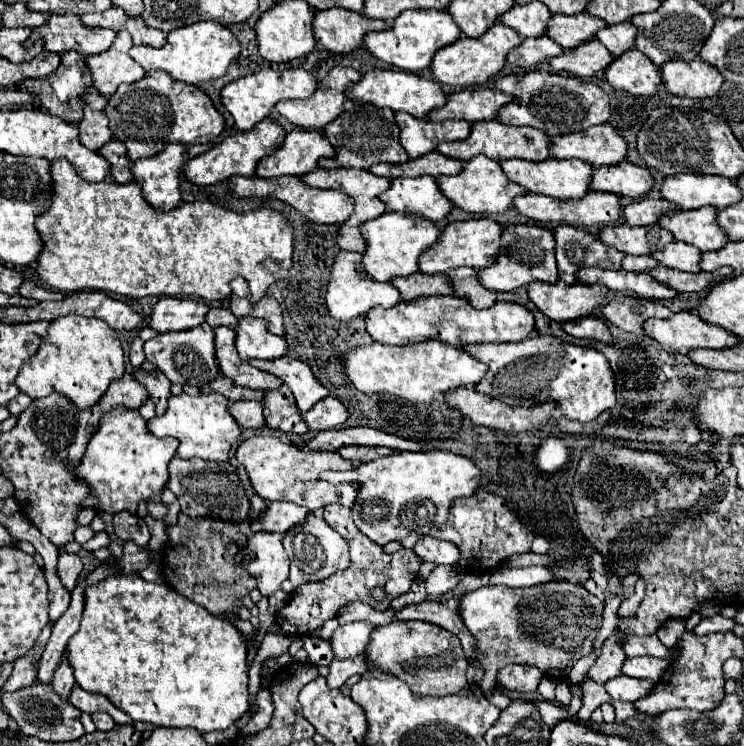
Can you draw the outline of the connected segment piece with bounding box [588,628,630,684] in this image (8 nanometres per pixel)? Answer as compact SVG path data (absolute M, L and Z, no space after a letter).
M616 628L602 644L602 654L596 658L596 662L590 666L588 670L588 678L592 678L598 684L606 684L610 678L616 678L622 672L622 664L626 660L624 648L622 648L622 640L620 638L628 638L630 634L622 632L620 628Z

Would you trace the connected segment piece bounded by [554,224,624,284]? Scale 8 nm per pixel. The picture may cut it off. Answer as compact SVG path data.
M556 226L556 262L558 262L558 278L576 284L580 268L606 268L620 270L624 254L614 246L606 246L600 242L596 234L588 234L574 226Z

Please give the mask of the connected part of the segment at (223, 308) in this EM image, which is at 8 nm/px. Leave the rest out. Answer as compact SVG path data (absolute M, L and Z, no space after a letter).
M216 304L208 312L208 324L212 328L216 328L216 326L230 326L230 328L234 328L238 324L238 318L228 310L226 304Z

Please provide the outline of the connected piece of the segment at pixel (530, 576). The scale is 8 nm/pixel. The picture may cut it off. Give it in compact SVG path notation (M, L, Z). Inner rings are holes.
M502 566L492 572L490 584L506 586L482 586L460 598L460 614L468 630L476 634L480 650L478 660L486 668L486 674L480 680L482 692L490 692L496 688L496 672L508 664L528 664L540 668L544 676L566 678L580 658L592 654L598 632L602 628L604 612L604 602L598 596L590 594L596 592L594 580L588 580L584 586L550 580L550 572L542 566L530 566L520 570Z

